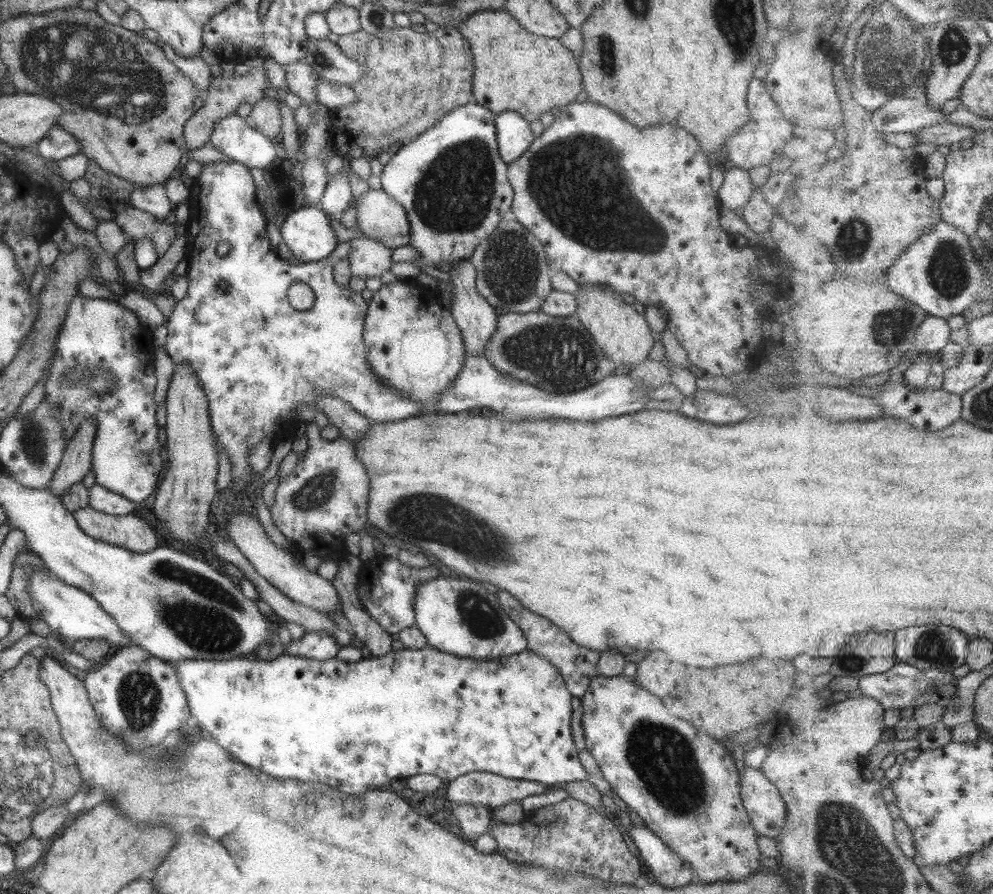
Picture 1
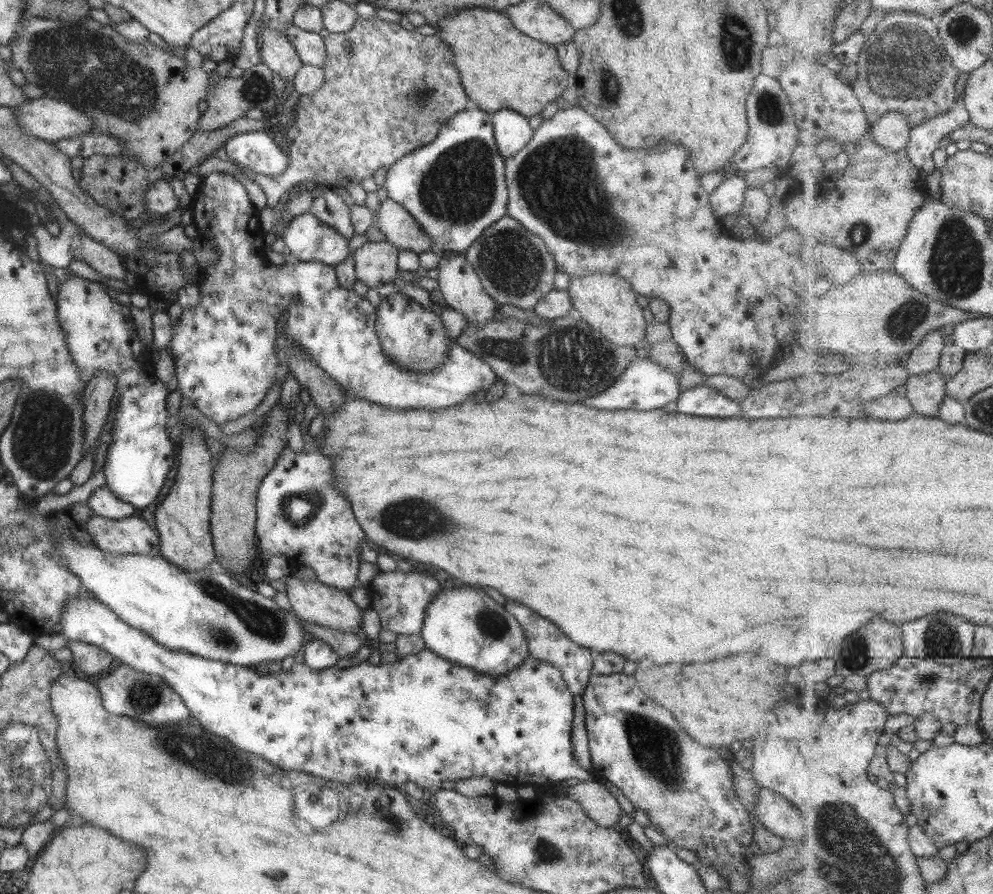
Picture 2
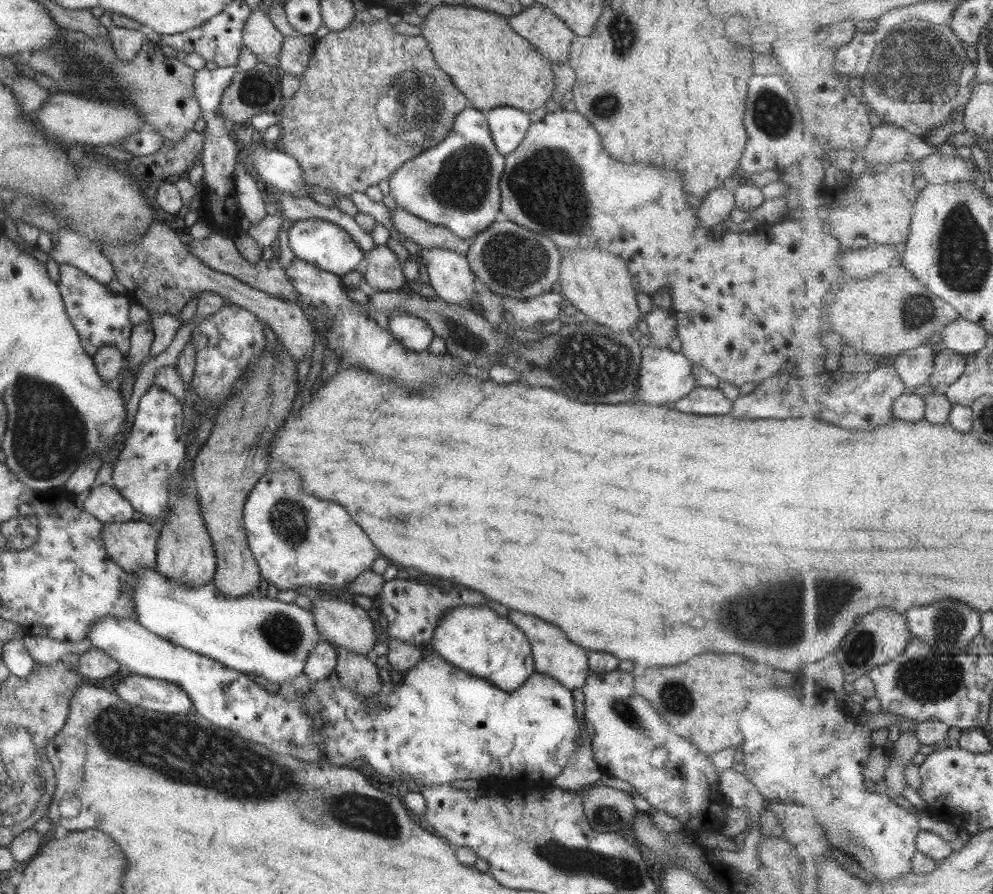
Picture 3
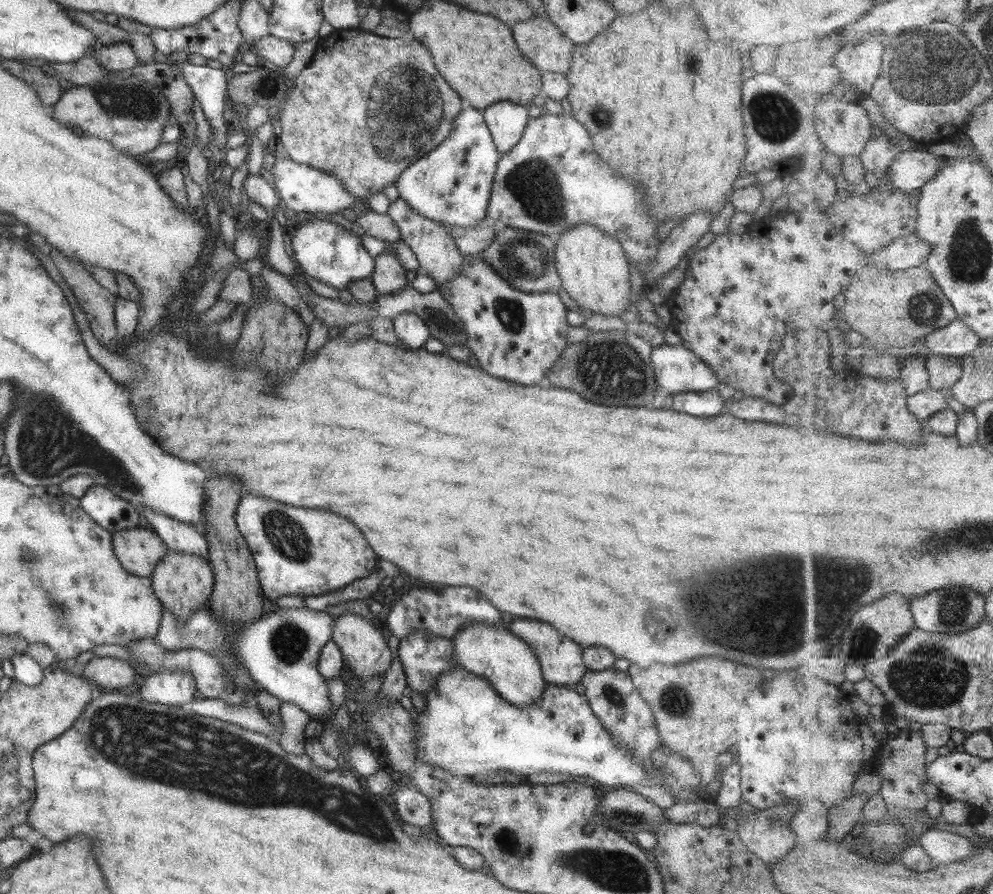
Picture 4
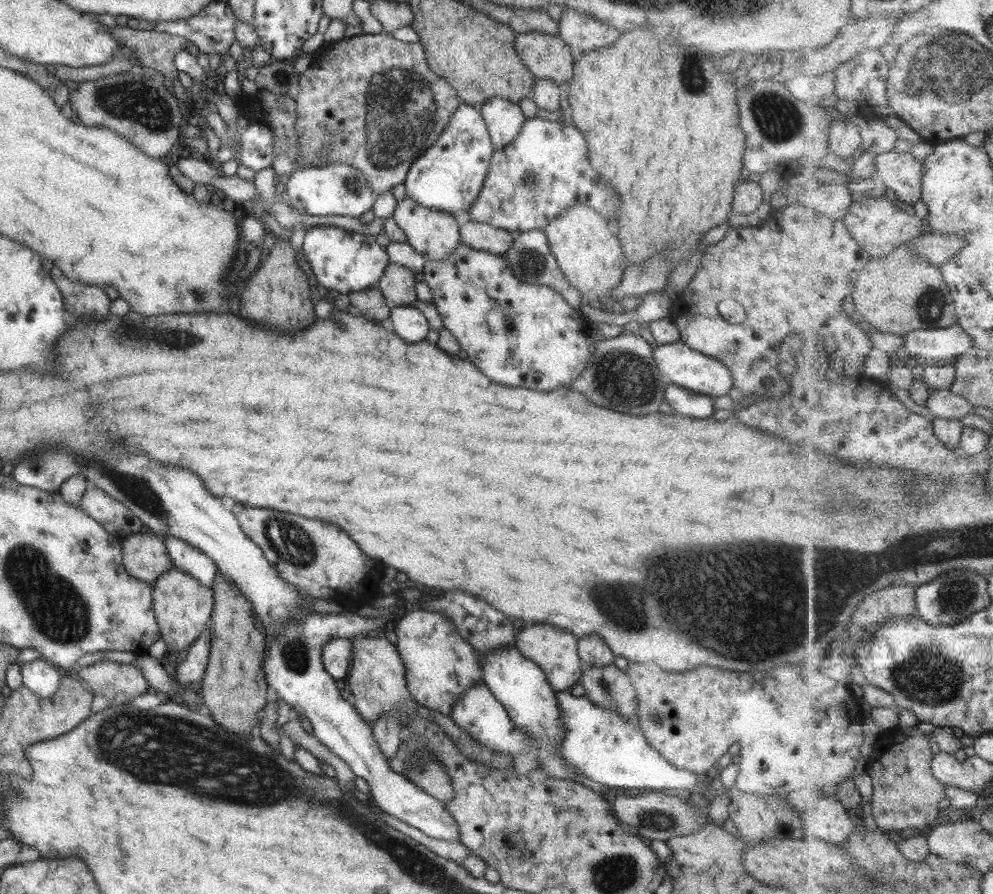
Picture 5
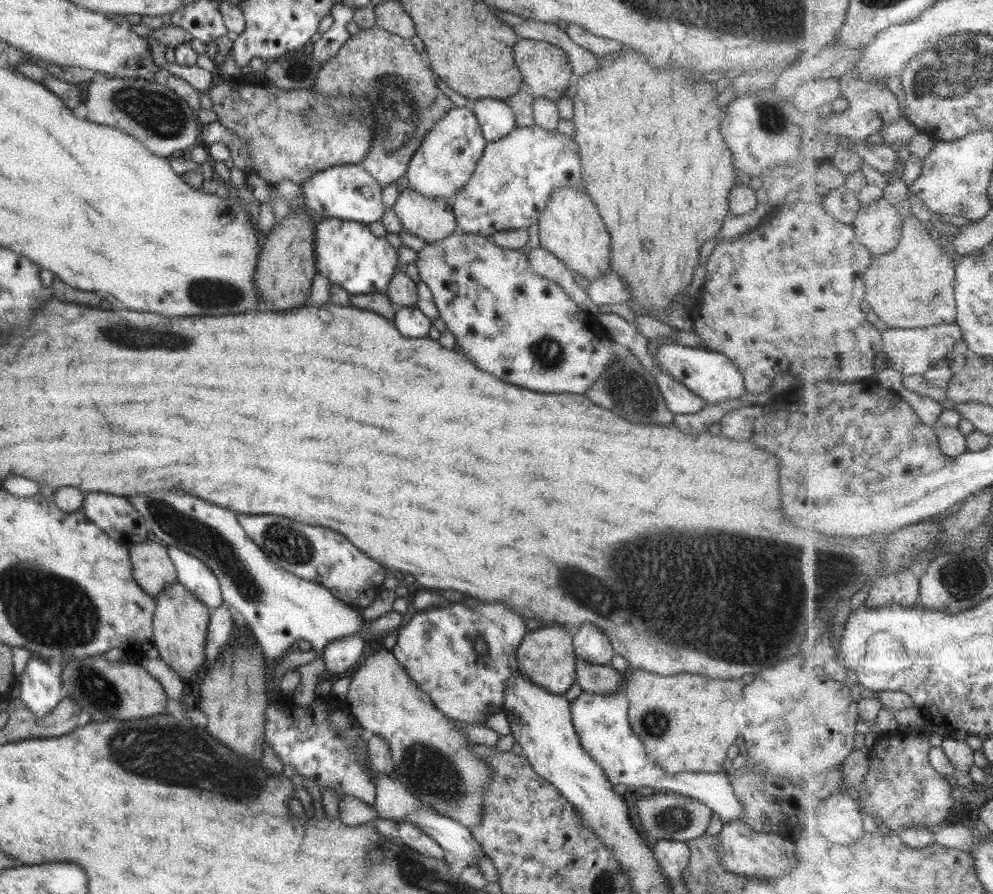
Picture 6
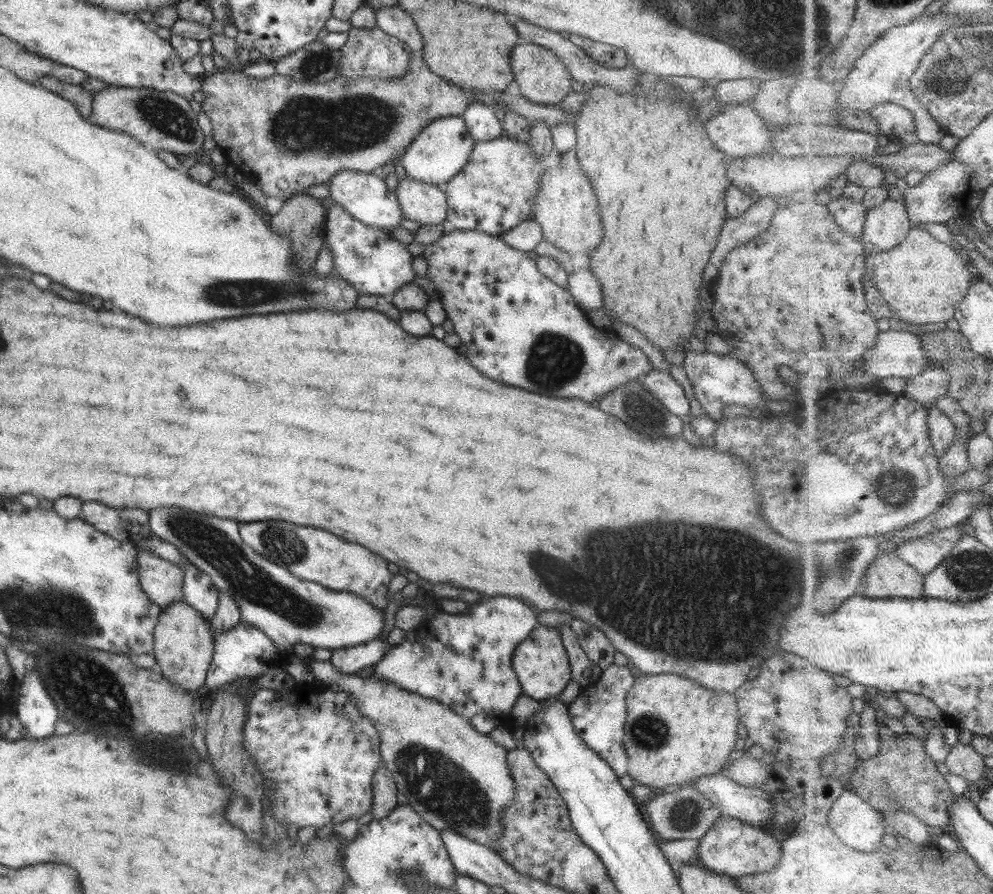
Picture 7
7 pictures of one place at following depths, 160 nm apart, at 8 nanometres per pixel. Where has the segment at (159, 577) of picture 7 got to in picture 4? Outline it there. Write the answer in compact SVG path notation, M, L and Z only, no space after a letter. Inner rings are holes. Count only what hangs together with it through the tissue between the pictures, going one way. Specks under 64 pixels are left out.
M144 524L137 528L110 533L111 546L125 572L137 578L149 578L158 560L166 553L166 544Z

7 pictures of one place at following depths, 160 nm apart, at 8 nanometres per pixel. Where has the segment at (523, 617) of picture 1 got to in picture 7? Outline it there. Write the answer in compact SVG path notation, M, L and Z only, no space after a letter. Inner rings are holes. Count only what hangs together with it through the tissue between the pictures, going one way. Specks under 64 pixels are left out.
M535 625L527 638L515 647L511 662L522 694L533 700L545 701L551 696L558 696L571 679L568 656L557 628Z

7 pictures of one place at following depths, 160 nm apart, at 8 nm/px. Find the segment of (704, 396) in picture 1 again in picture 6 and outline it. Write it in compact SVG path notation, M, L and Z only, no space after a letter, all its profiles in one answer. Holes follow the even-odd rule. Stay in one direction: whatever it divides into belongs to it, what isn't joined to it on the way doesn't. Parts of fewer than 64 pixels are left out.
M659 373L655 376L655 384L663 397L665 406L672 414L695 414L705 405L702 398L695 396L675 380L670 374Z

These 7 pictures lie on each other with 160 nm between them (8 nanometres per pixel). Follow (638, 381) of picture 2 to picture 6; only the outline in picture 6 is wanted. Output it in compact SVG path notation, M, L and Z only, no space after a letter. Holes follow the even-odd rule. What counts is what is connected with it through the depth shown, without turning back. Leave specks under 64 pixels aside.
M676 342L659 345L654 350L654 364L661 373L670 374L675 380L681 382L689 392L702 398L707 405L713 405L724 400L733 400L742 396L745 386L737 367L722 354L707 351L697 347L677 345Z

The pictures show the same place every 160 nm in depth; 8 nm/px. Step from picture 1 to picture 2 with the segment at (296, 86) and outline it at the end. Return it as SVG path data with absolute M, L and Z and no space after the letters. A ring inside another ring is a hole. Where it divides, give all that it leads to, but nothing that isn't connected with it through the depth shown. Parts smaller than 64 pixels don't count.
M263 25L263 32L257 34L257 46L261 63L283 81L292 82L302 62L285 35Z

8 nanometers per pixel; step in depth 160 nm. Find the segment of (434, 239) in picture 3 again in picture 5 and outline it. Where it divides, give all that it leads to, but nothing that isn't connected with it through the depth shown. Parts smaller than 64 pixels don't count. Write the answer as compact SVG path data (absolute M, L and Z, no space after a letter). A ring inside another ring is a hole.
M460 219L458 235L460 244L493 255L503 254L505 250L509 250L513 240L513 234L510 232L466 219Z

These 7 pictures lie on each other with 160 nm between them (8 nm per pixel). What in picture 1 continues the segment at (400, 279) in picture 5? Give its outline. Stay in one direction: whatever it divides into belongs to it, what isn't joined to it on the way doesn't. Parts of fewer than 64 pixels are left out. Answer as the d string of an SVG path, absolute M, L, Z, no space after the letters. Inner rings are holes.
M354 237L349 241L349 251L346 260L349 264L351 277L361 281L389 270L392 250L383 246L380 242L367 237Z

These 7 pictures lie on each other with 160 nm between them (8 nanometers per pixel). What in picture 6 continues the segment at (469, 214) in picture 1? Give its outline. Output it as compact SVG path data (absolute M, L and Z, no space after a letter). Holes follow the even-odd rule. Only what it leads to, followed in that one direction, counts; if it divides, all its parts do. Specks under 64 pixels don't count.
M453 106L434 124L434 127L427 133L427 136L424 136L423 142L415 151L415 154L412 154L406 170L408 188L425 198L445 198L451 201L454 194L460 188L463 188L464 184L467 184L467 181L471 178L486 143L481 127L472 110Z

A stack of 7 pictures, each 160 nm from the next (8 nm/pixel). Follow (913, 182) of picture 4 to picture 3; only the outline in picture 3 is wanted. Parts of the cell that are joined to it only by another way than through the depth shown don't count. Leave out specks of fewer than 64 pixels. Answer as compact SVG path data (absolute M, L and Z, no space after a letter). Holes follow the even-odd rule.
M932 154L915 164L917 173L921 173L931 184L951 182L975 182L977 174L971 161L957 155Z

